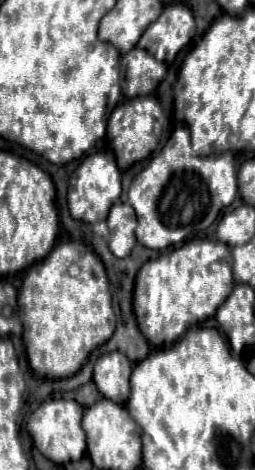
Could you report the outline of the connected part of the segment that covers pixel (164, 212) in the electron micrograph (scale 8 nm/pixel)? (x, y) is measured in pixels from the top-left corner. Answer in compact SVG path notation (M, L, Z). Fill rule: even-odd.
M176 128L158 156L132 180L128 202L138 216L138 244L150 250L164 250L170 244L182 242L194 230L206 230L222 208L236 198L236 162L232 152L220 156L194 156L190 150L188 128Z

